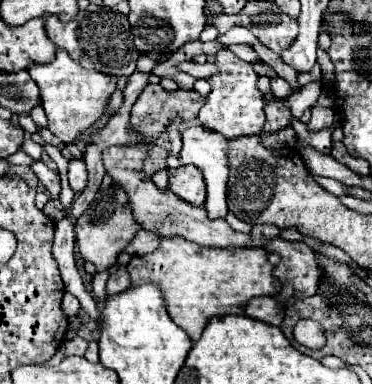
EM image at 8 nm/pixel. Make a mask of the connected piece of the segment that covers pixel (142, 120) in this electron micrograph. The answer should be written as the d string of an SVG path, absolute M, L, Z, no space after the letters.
M147 84L143 88L143 92L139 94L137 102L133 104L133 110L131 110L131 132L139 136L139 144L149 144L155 138L159 138L173 120L181 118L181 120L189 122L189 120L197 118L197 112L199 112L199 108L203 108L203 104L205 104L205 96L201 96L195 90L165 92L159 84Z

